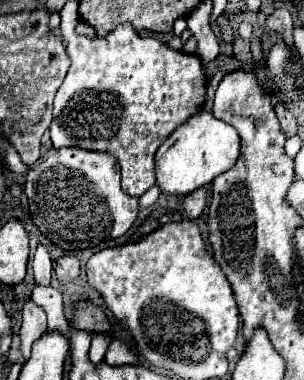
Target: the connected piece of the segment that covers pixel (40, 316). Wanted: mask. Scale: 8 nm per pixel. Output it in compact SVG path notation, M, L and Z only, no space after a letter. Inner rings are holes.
M27 300L21 310L21 352L23 358L27 360L31 354L31 344L45 332L45 314L43 308L39 308L33 300Z

